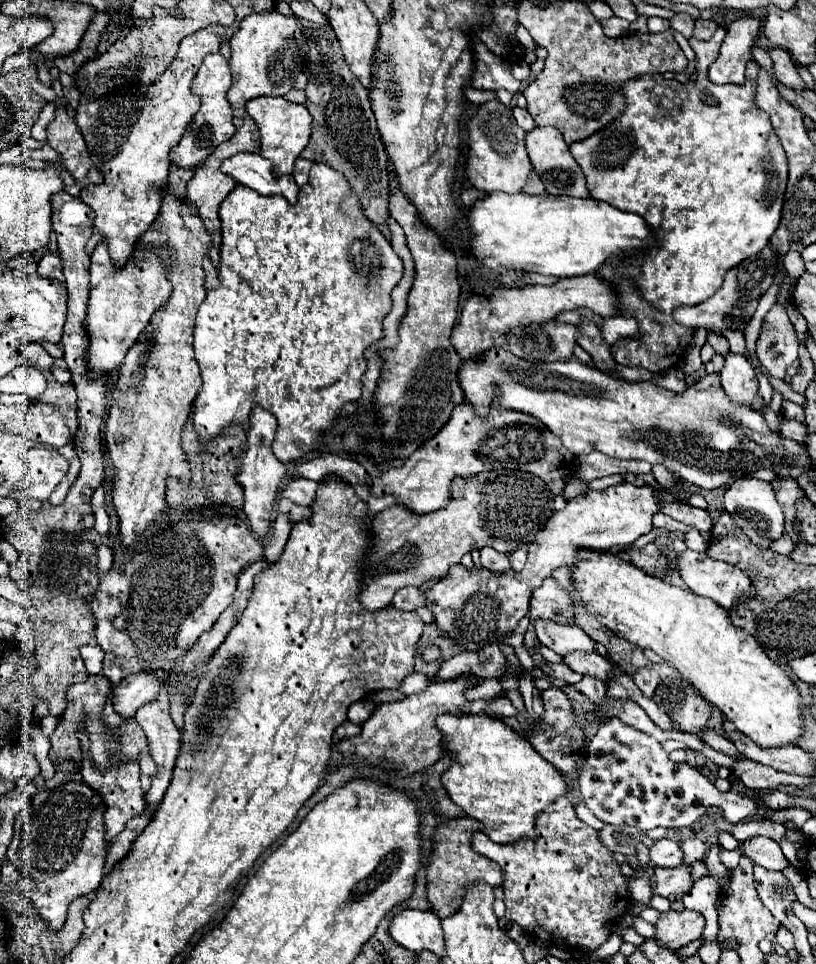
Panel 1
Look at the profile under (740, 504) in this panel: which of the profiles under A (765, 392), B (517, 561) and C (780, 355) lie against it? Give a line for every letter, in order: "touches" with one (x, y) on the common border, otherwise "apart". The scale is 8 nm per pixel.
A: apart
B: apart
C: apart

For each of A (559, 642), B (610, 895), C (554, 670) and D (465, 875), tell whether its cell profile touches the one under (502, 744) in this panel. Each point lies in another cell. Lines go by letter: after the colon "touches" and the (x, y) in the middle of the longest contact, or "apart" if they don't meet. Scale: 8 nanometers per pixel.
A: apart
B: touches (526, 838)
C: apart
D: touches (476, 819)

